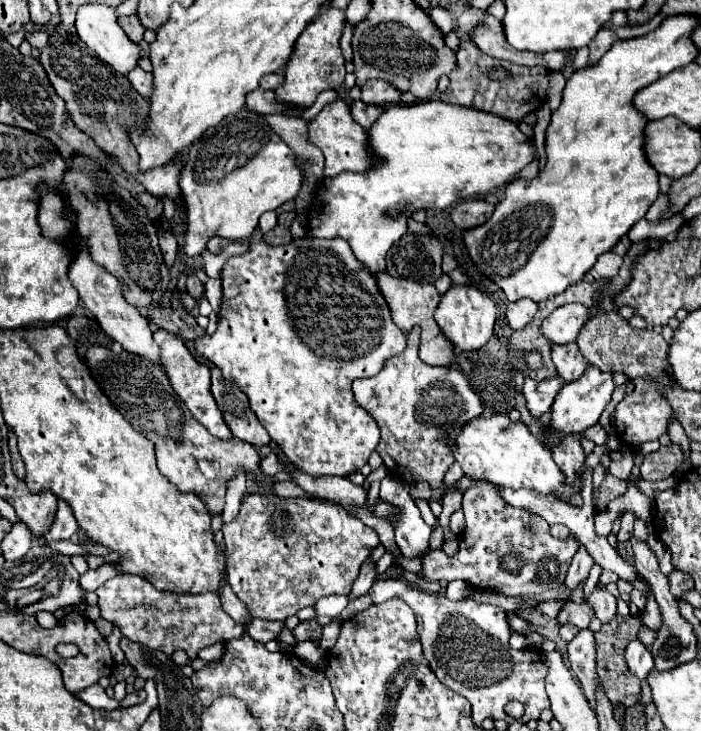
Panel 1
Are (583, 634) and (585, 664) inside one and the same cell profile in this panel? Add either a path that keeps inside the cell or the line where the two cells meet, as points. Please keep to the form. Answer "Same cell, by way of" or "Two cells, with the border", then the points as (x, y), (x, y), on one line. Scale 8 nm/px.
Same cell, by way of (589, 659)

